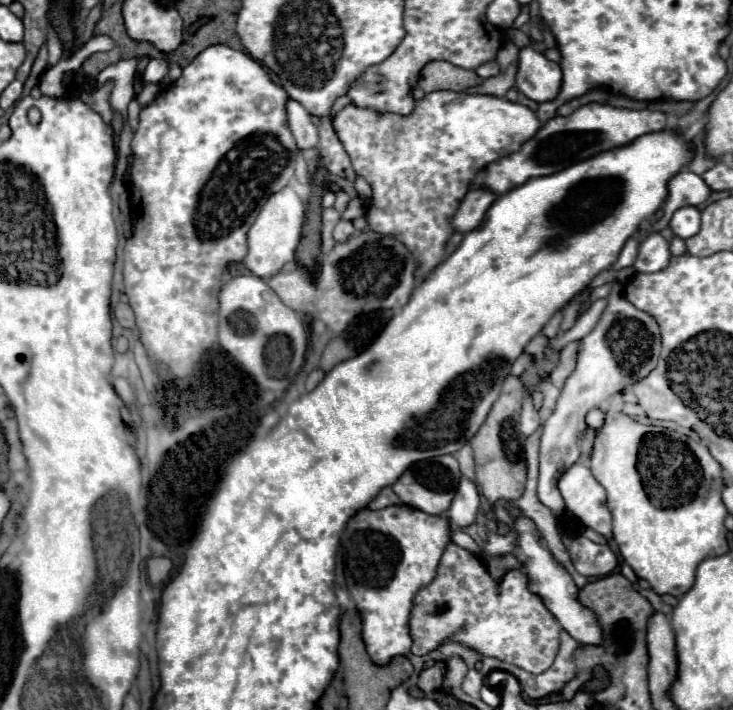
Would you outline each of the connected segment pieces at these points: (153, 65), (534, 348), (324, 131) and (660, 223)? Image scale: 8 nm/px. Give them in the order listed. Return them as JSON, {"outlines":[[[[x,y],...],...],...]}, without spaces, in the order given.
{"outlines":[[[[150,59],[150,63],[148,63],[142,79],[146,83],[156,83],[158,85],[162,81],[162,77],[166,75],[166,71],[168,71],[168,63],[164,59]]],[[[538,335],[538,337],[534,337],[528,345],[526,345],[526,353],[530,353],[530,355],[534,355],[534,359],[536,361],[540,361],[544,355],[542,355],[542,349],[544,347],[540,347],[540,345],[546,345],[546,337],[542,337],[542,335]]],[[[324,117],[318,129],[320,129],[318,151],[320,151],[322,165],[328,169],[328,173],[354,181],[356,173],[354,173],[354,169],[350,165],[350,157],[346,155],[342,143],[338,141],[338,137],[336,137],[336,133],[332,129],[332,119]]],[[[682,169],[668,181],[668,197],[663,206],[664,216],[654,222],[653,230],[663,230],[668,226],[672,213],[676,209],[686,207],[686,205],[700,205],[708,199],[710,193],[712,191],[708,189],[708,185],[702,181],[700,175],[696,175],[688,169]]]]}

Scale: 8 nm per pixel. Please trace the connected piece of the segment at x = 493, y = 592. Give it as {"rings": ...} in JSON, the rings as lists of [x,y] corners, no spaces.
{"rings":[[[448,543],[436,577],[414,597],[408,621],[412,653],[426,655],[442,643],[460,643],[482,657],[494,657],[536,675],[550,669],[560,645],[560,623],[548,613],[540,597],[528,591],[520,571],[506,571],[500,581],[494,581],[478,557],[456,543]]]}

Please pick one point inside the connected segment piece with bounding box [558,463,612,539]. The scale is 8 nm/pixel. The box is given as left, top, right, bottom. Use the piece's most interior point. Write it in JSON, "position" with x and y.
{"position":[584,497]}

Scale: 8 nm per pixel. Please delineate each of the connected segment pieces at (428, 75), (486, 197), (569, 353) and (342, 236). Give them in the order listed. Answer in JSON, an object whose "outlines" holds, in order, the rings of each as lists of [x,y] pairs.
{"outlines":[[[[430,61],[422,71],[420,71],[420,81],[418,87],[424,93],[440,91],[440,89],[450,89],[450,91],[468,91],[470,87],[480,85],[480,77],[474,71],[460,69],[448,61]]],[[[472,187],[466,197],[462,199],[456,215],[454,215],[454,229],[456,231],[466,231],[470,233],[472,229],[476,229],[476,225],[480,225],[480,221],[484,219],[488,205],[492,205],[492,201],[496,201],[496,193],[492,193],[486,187]]],[[[578,341],[568,343],[568,345],[560,351],[558,365],[556,365],[556,367],[552,369],[552,373],[550,373],[550,381],[552,381],[558,389],[562,389],[566,377],[572,373],[574,365],[576,365],[576,349],[578,349]]],[[[338,221],[336,229],[334,229],[334,241],[336,241],[336,243],[344,243],[344,241],[348,241],[354,233],[356,233],[356,229],[352,227],[350,221]]]]}

